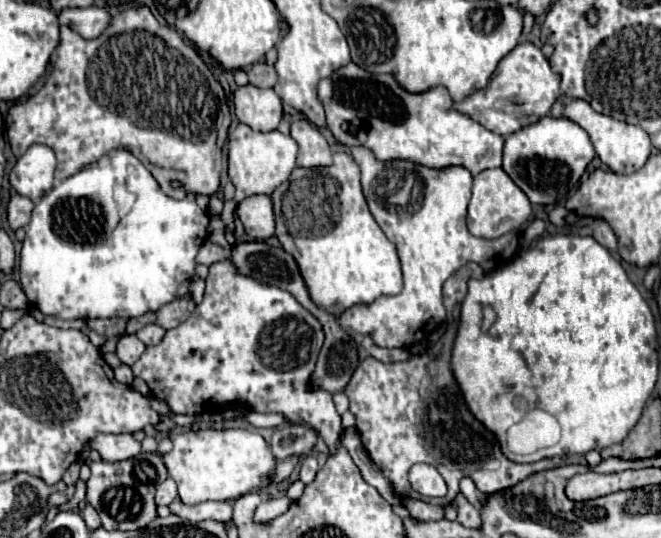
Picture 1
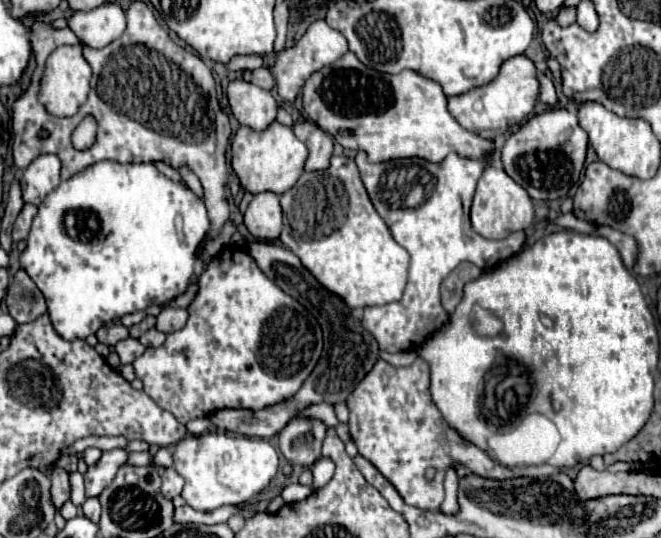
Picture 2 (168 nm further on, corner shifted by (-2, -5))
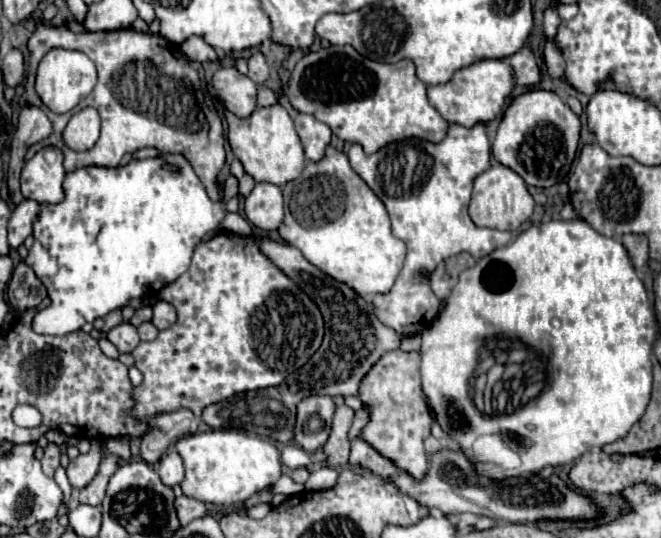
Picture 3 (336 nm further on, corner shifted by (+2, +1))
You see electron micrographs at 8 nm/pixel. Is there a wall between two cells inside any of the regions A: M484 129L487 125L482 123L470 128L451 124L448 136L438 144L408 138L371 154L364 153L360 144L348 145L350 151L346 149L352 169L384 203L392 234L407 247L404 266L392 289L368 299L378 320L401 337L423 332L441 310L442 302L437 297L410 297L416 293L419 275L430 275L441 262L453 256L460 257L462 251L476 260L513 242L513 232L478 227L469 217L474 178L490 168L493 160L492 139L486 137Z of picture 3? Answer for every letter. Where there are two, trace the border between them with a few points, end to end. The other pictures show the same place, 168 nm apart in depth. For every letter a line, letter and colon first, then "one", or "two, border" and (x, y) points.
A: one

